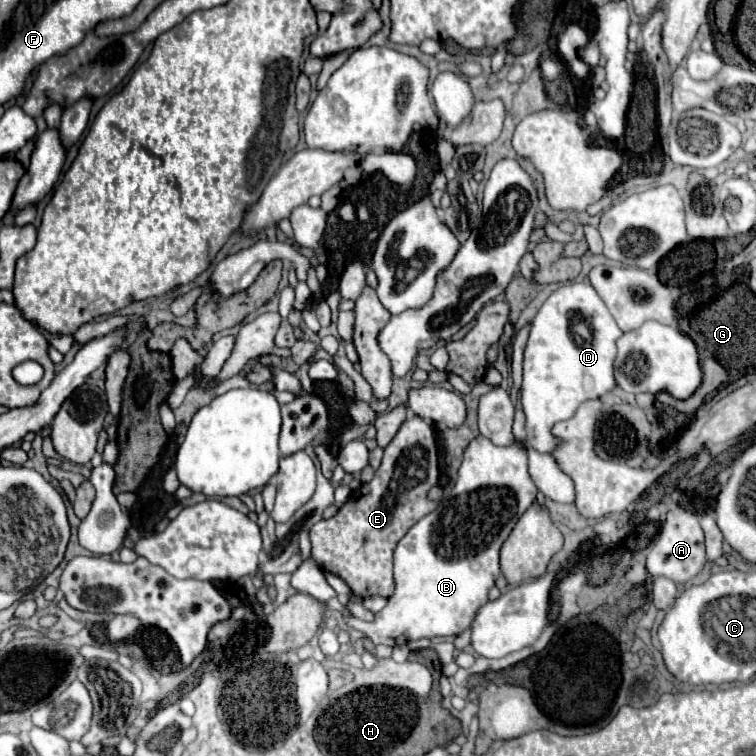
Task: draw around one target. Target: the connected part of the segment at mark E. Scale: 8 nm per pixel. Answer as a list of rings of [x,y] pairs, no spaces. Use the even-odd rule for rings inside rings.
[[[411,415],[385,447],[385,455],[375,477],[355,489],[337,515],[323,519],[309,529],[313,545],[311,559],[323,571],[339,575],[359,597],[391,597],[395,591],[393,551],[419,519],[435,511],[437,503],[427,501],[427,491],[437,485],[437,479],[435,431],[425,419]]]

